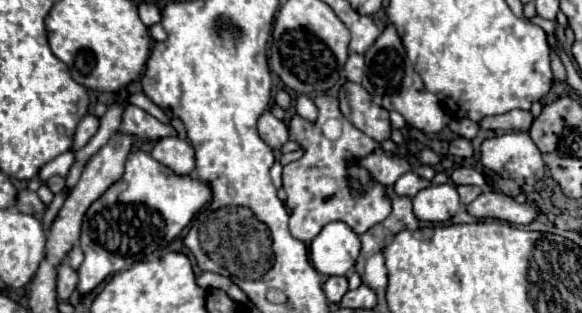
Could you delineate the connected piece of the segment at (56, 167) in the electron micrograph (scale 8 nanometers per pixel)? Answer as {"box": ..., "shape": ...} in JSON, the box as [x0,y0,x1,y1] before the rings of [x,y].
{"box":[38,149,76,181],"shape":[[[70,149],[70,151],[66,151],[66,153],[58,155],[54,161],[46,163],[46,165],[40,169],[38,177],[40,177],[42,181],[46,181],[48,177],[54,177],[54,175],[66,177],[66,175],[68,175],[68,171],[72,169],[74,161],[76,161],[76,151],[74,151],[74,149]]]}

